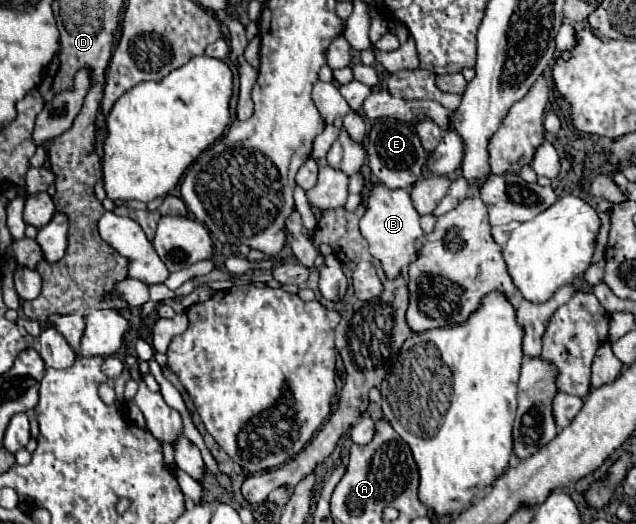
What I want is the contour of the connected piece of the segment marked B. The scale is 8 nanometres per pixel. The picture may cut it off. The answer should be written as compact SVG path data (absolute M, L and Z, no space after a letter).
M383 185L373 187L371 197L367 201L367 211L361 217L361 235L369 243L369 251L375 259L381 261L381 267L385 271L387 279L397 279L405 273L405 269L419 259L417 241L423 239L425 231L419 225L419 213L415 211L409 191L405 189L387 189Z

